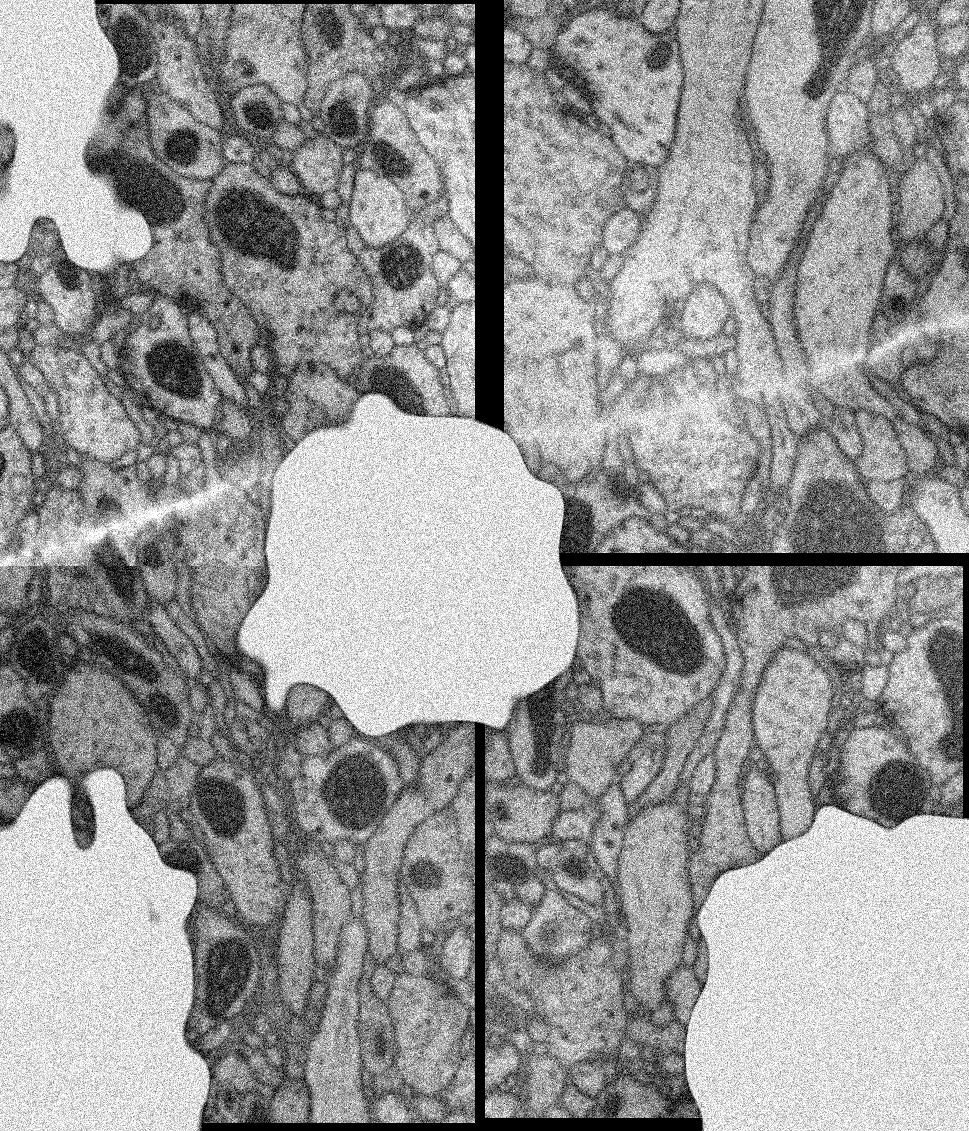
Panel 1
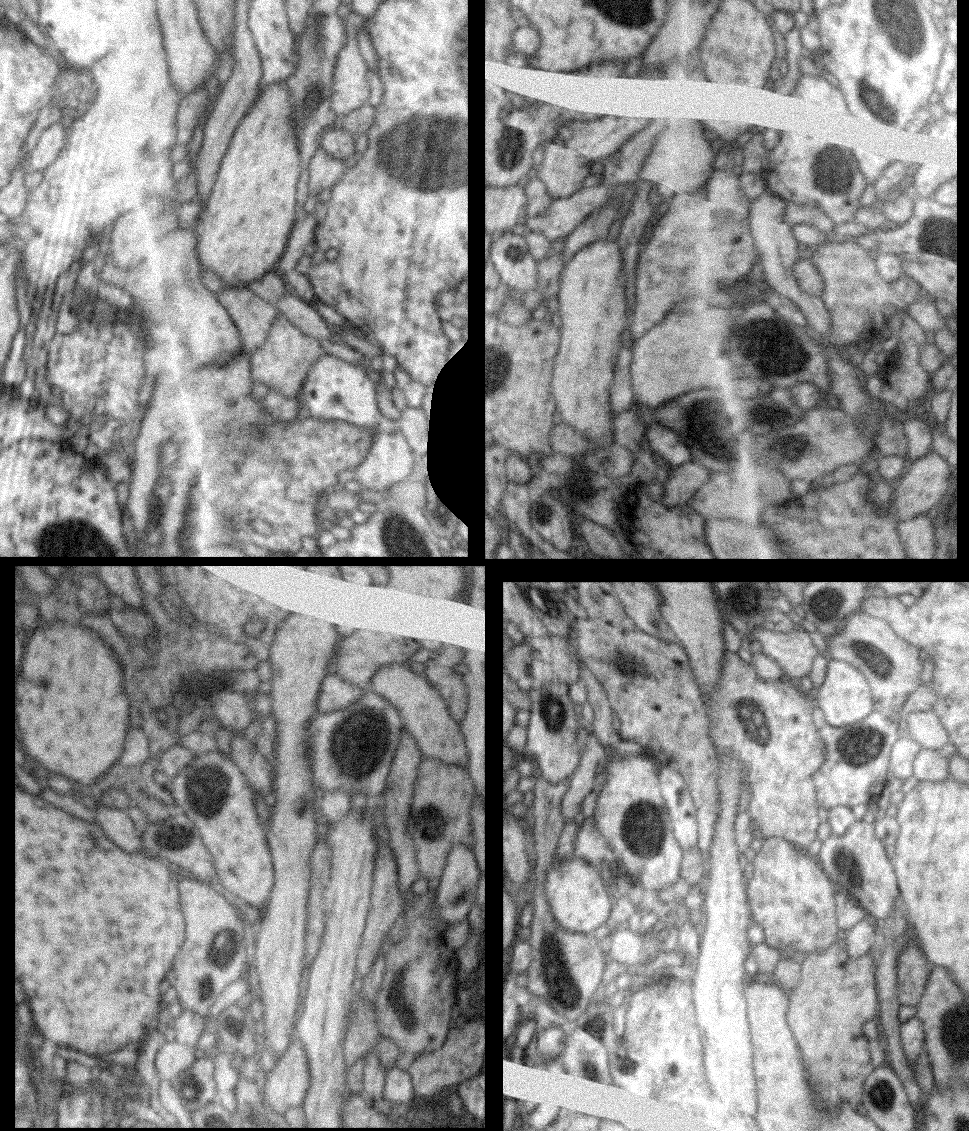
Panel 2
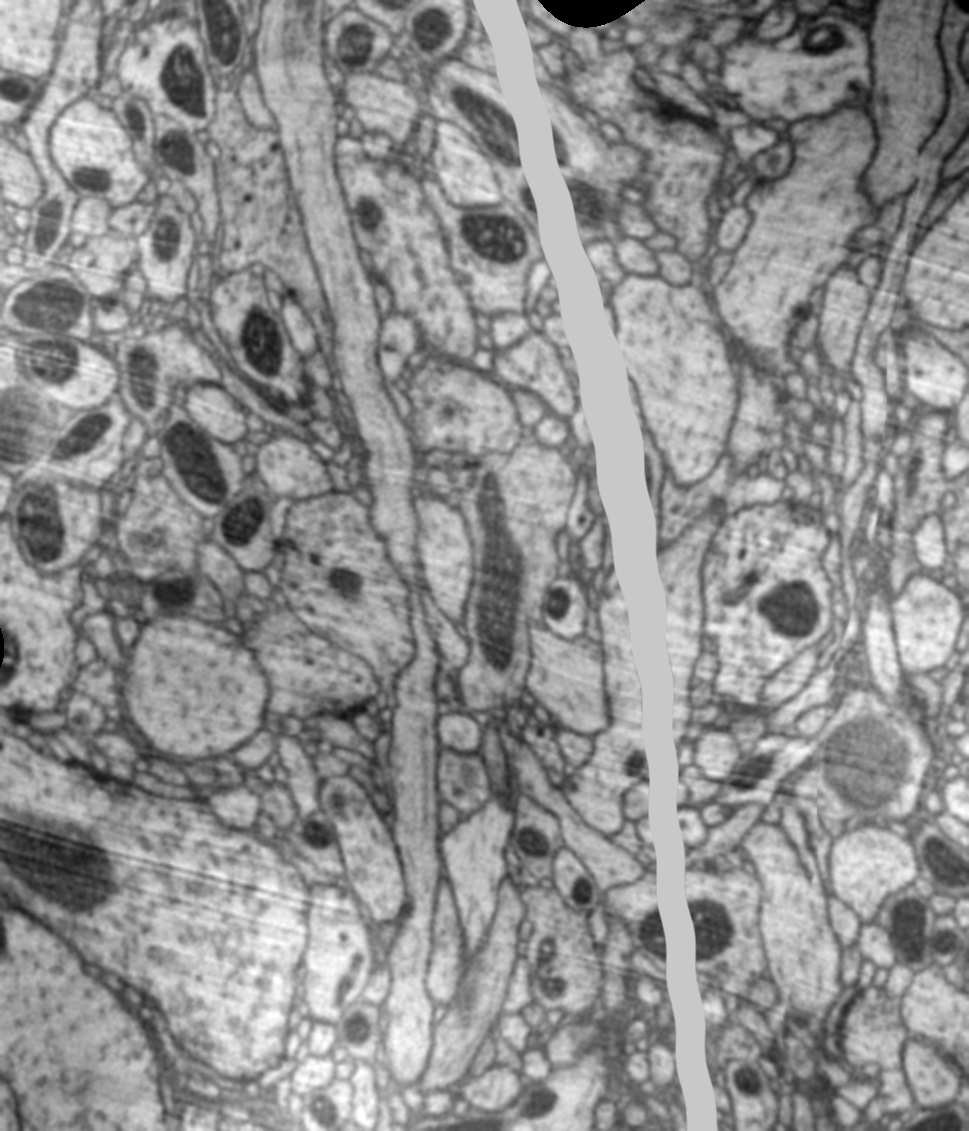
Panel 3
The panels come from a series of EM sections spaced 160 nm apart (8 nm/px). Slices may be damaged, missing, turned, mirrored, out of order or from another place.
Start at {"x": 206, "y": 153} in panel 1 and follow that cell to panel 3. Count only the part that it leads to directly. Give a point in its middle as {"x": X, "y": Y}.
{"x": 251, "y": 97}

